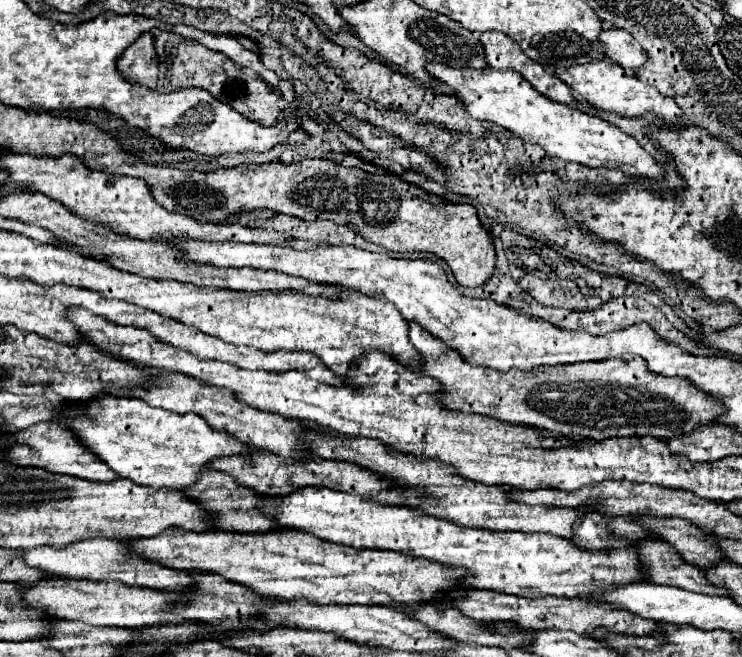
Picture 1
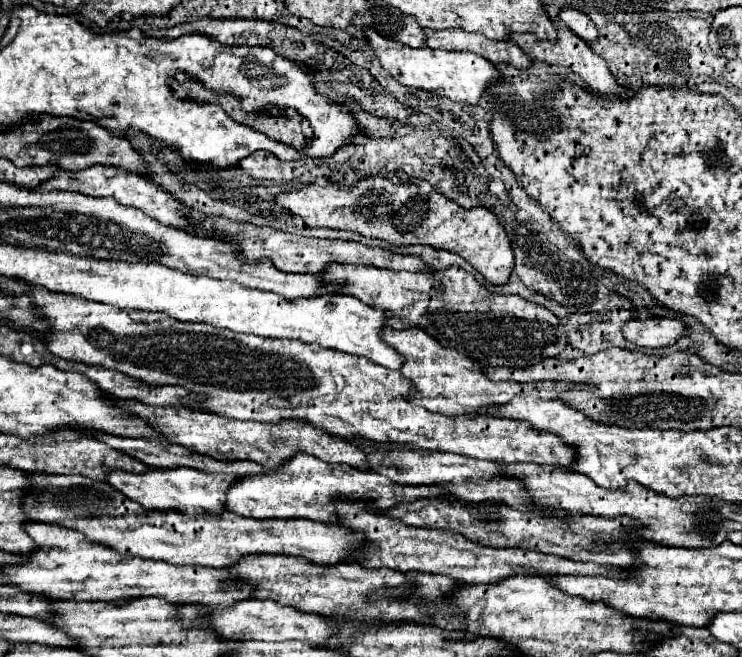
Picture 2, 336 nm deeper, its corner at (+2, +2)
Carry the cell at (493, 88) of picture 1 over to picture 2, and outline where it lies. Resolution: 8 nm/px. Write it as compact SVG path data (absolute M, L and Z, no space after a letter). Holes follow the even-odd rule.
M366 28L366 40L380 60L380 64L404 86L422 88L434 92L438 96L446 96L454 102L468 102L478 104L484 90L490 88L494 80L498 80L498 70L486 58L470 52L444 52L444 50L430 50L430 48L410 48L406 44L394 42L390 38L380 36L376 30Z

